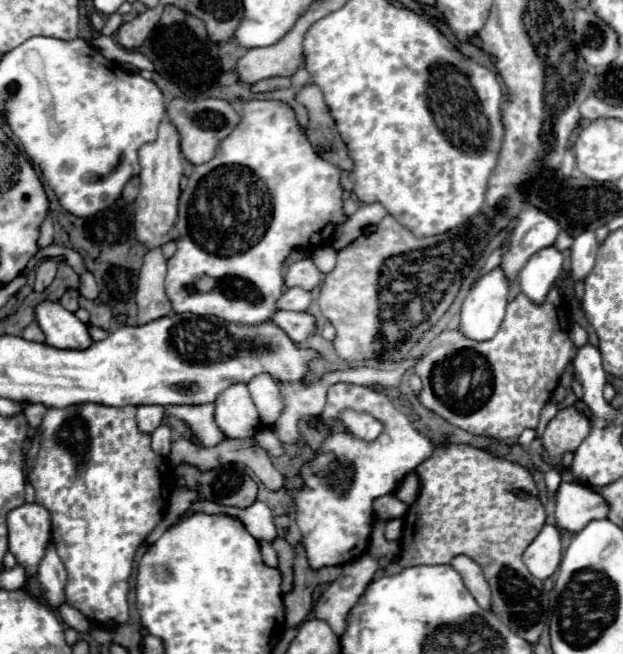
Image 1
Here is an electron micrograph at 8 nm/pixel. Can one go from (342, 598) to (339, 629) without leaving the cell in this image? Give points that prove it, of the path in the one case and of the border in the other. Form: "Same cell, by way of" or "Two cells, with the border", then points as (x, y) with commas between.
Same cell, by way of (334, 612)

